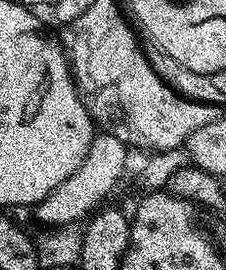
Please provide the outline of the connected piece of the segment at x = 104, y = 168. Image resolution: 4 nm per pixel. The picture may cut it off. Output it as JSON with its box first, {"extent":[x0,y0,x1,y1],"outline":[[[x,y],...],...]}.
{"extent":[36,133,130,228],"outline":[[[104,133],[94,134],[91,149],[87,149],[87,157],[83,157],[83,165],[63,181],[41,203],[36,204],[37,219],[42,223],[42,228],[71,227],[88,220],[94,211],[98,210],[105,199],[117,187],[117,182],[125,175],[125,166],[129,163],[130,148],[125,146],[119,137]]]}

